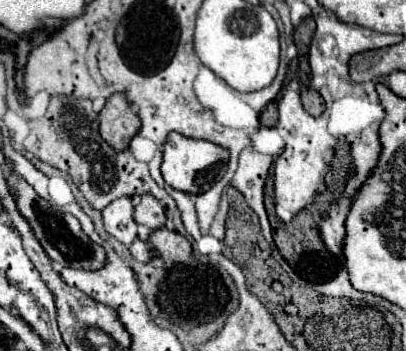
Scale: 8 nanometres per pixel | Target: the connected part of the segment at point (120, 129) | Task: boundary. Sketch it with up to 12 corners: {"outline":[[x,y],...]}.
{"outline":[[111,95],[99,113],[99,133],[125,151],[141,121],[125,95]]}

